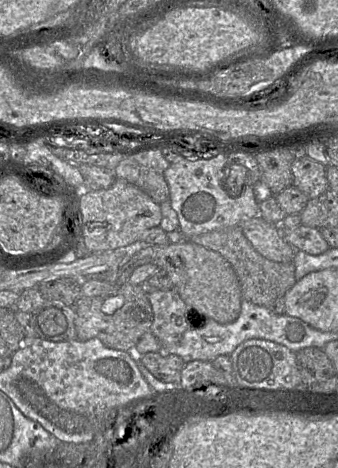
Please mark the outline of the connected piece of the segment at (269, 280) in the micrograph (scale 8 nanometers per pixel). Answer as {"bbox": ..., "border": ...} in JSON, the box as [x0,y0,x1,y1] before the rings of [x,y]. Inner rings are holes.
{"bbox":[184,226,297,306],"border":[[[241,226],[210,231],[184,240],[190,240],[221,254],[231,264],[239,278],[242,297],[256,305],[272,306],[297,282],[294,263],[274,262],[262,256],[245,237]]]}

